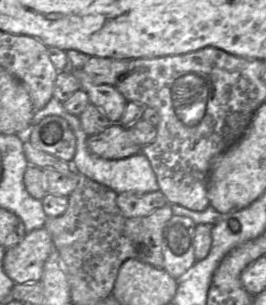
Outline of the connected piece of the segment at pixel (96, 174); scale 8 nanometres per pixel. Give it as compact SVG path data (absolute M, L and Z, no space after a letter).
M52 97L43 108L34 112L31 120L31 126L36 125L46 116L51 115L62 117L71 127L76 137L76 152L72 160L72 166L82 177L87 177L88 179L103 184L111 188L117 194L123 192L143 194L159 190L157 178L150 161L144 154L142 154L142 151L127 158L115 160L103 159L90 153L87 148L88 135L83 131L78 116L66 112L62 102L55 97Z

